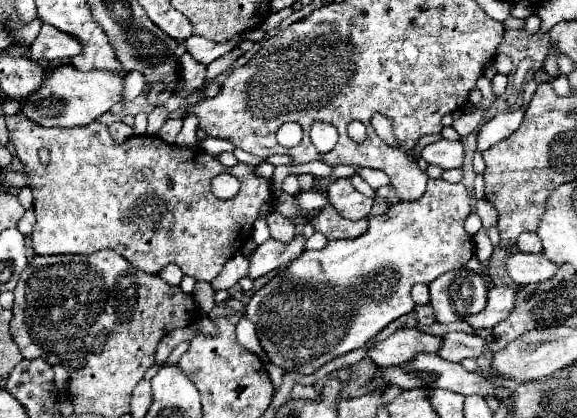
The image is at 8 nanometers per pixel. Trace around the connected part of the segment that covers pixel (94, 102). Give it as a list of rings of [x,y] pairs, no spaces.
[[[70,64],[54,68],[42,86],[30,94],[30,98],[20,102],[20,112],[26,114],[32,122],[40,122],[42,126],[62,126],[62,128],[72,128],[72,126],[86,126],[94,122],[98,116],[104,112],[110,112],[110,108],[116,102],[122,102],[122,88],[124,88],[124,78],[108,72],[108,70],[92,70],[92,72],[80,72]]]

